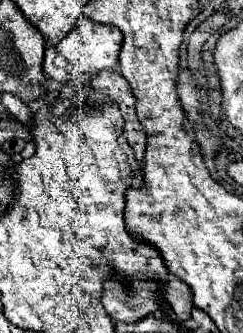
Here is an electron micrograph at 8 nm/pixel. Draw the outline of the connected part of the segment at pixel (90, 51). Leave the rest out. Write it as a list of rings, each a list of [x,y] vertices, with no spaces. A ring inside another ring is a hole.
[[[81,17],[67,37],[63,37],[57,45],[45,49],[43,71],[53,81],[69,83],[85,73],[95,75],[101,69],[113,69],[117,65],[121,45],[123,45],[123,35],[119,29],[115,29],[113,25],[101,25],[87,17]]]

